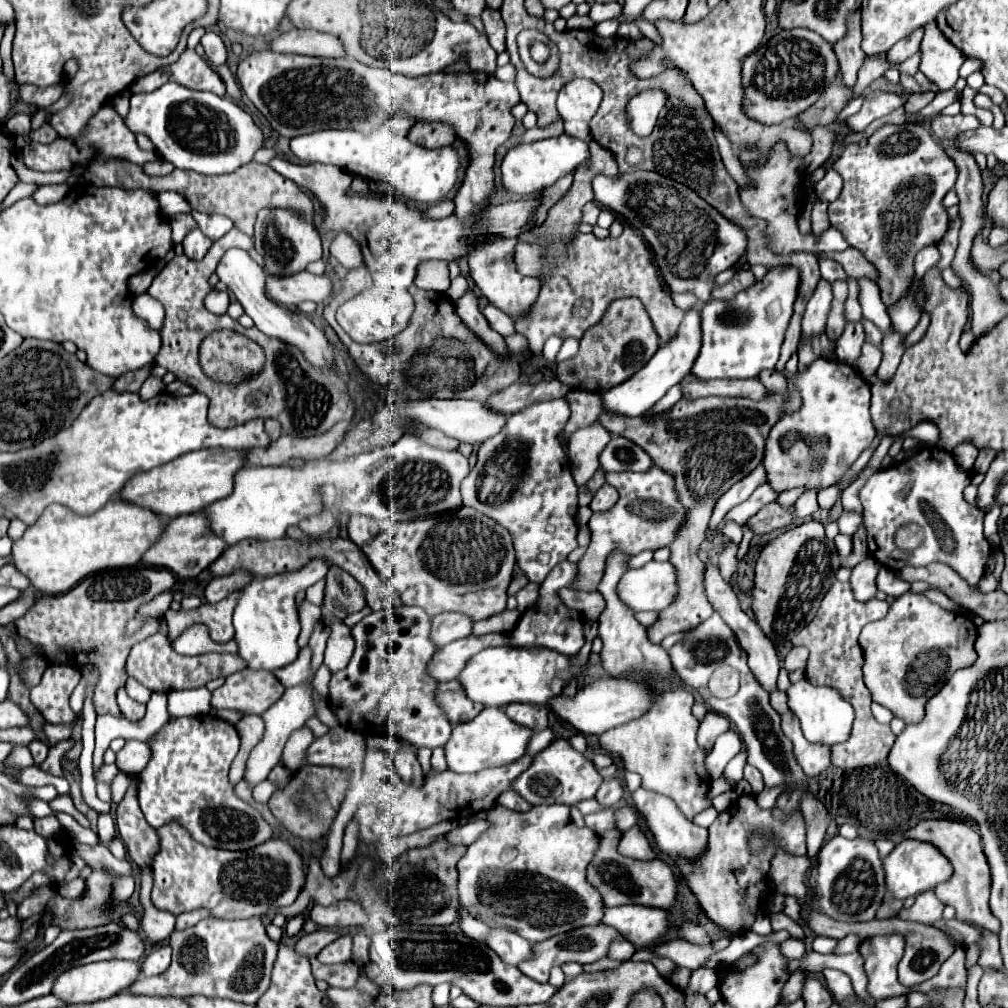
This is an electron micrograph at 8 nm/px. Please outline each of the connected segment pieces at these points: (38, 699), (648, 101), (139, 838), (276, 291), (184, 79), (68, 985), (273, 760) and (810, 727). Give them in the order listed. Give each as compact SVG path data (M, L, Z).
M49 665L41 683L31 687L31 703L43 713L47 723L71 723L75 713L69 707L69 697L77 687L81 673L67 665Z
M645 89L627 103L627 125L639 137L649 137L661 109L667 105L667 95L661 89Z
M131 775L131 785L123 801L117 805L115 821L119 837L123 839L133 863L139 865L141 869L147 869L151 867L151 861L159 851L159 835L157 829L145 821L139 807L137 791L139 791L139 775Z
M301 271L291 277L269 277L265 283L267 295L287 307L297 307L303 301L323 303L333 293L333 281L327 275L313 275L309 271Z
M185 49L183 55L175 63L161 67L155 73L149 73L145 77L139 77L131 85L131 93L155 91L157 87L161 87L167 81L175 81L189 89L211 91L219 97L225 97L225 85L223 85L221 77L195 53L195 49Z
M99 961L89 963L83 967L73 967L71 971L63 973L55 985L53 993L61 997L65 1003L93 1003L99 999L109 999L121 991L127 991L141 975L143 965L139 961Z
M301 683L301 685L295 685L291 689L285 689L283 697L275 705L271 705L261 717L265 721L265 735L263 735L261 743L251 751L249 761L247 761L247 769L245 769L245 779L251 785L257 785L259 781L267 779L269 771L277 763L281 763L281 753L283 753L283 747L285 747L287 739L291 737L291 733L297 731L297 729L307 727L307 719L317 717L317 707L315 707L315 701L313 701L311 685L309 683Z
M801 679L787 689L787 697L789 697L789 709L799 717L807 741L833 745L849 739L853 725L853 707L843 699L843 695L839 695L839 691L835 691L833 687L811 685L807 679Z

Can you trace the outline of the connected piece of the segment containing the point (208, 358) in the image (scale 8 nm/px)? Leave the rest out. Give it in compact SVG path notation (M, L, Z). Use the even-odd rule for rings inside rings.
M215 331L201 343L203 371L221 383L237 383L261 371L263 349L235 331Z

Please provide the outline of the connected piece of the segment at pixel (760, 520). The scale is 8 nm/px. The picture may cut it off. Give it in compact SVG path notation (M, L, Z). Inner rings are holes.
M769 503L749 519L749 525L755 531L755 535L763 535L781 527L789 527L793 525L793 521L795 521L795 505L783 507L779 503Z

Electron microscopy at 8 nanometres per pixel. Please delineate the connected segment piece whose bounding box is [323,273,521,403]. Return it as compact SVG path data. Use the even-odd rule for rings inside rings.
M349 273L343 279L343 289L337 297L329 301L323 315L327 323L335 329L343 345L349 349L357 367L377 385L387 383L401 395L411 395L411 399L473 399L485 403L491 393L503 391L511 383L515 383L521 375L521 367L515 355L499 355L483 343L465 323L459 319L453 301L445 293L425 291L411 285L409 293L415 299L415 313L409 325L383 343L361 345L353 341L341 325L335 321L335 313L341 303L349 299ZM415 369L417 373L411 373Z

